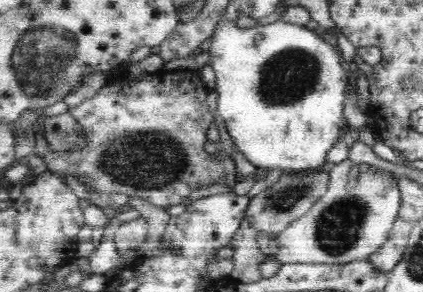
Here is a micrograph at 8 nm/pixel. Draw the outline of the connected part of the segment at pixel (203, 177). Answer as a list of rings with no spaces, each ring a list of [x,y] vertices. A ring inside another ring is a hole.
[[[162,69],[160,73],[153,73],[143,78],[135,78],[123,70],[113,79],[111,84],[103,86],[96,97],[90,99],[90,101],[86,101],[86,103],[80,105],[78,109],[72,109],[72,111],[69,112],[86,128],[90,143],[88,143],[88,147],[86,147],[82,153],[76,153],[76,155],[72,155],[72,157],[48,153],[43,158],[48,167],[48,171],[62,175],[62,177],[64,177],[64,175],[76,175],[87,189],[96,188],[96,190],[100,190],[100,192],[127,195],[129,198],[138,197],[149,201],[154,207],[164,210],[182,203],[187,200],[192,193],[196,193],[196,191],[200,191],[200,189],[206,189],[206,187],[234,187],[234,185],[238,185],[238,171],[236,171],[234,160],[226,156],[219,159],[214,150],[210,149],[210,141],[206,136],[208,135],[208,129],[212,127],[212,123],[217,121],[216,116],[212,114],[208,109],[208,104],[206,104],[209,92],[209,89],[205,86],[205,83],[202,81],[202,76],[198,71],[178,71],[178,73],[170,73],[170,71]],[[80,172],[86,174],[86,179],[79,177]]]

